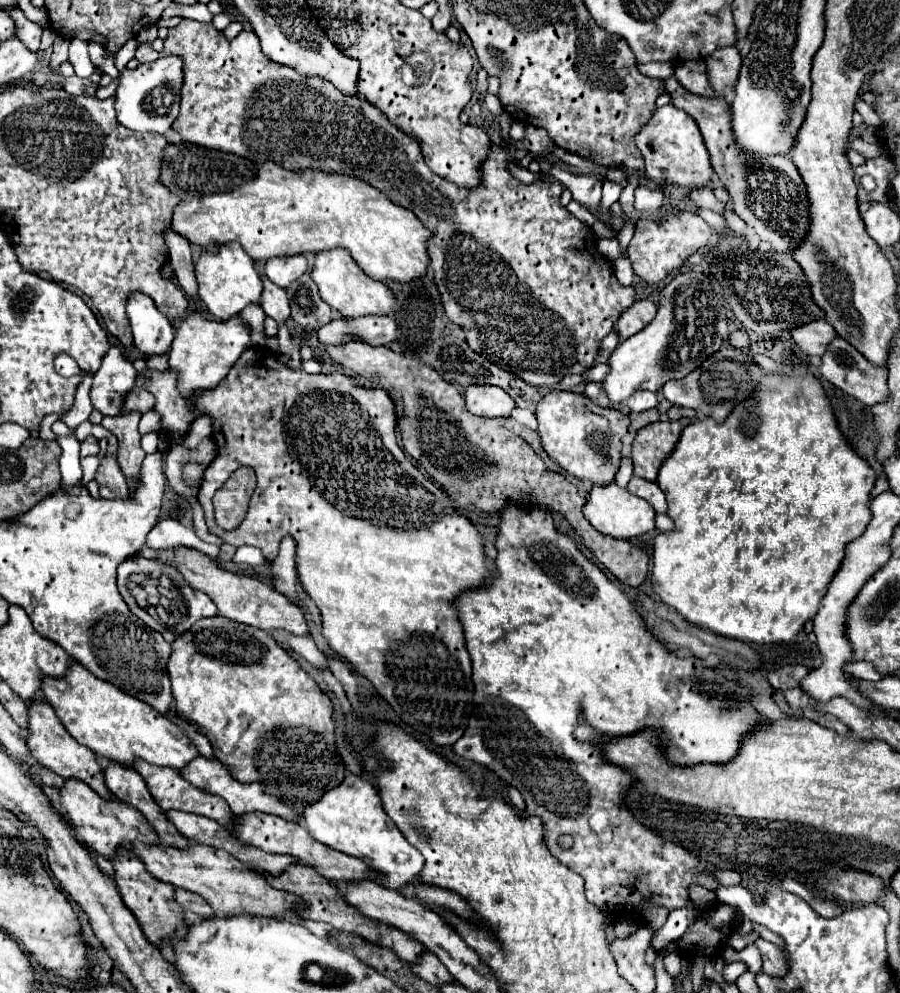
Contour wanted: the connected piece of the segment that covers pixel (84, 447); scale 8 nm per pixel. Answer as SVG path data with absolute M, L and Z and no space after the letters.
M89 436L86 441L82 441L80 444L81 457L96 456L99 450L99 441L92 436Z

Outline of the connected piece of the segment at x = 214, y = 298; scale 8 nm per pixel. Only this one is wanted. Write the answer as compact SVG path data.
M238 241L230 245L222 245L218 253L204 251L196 263L196 279L198 279L198 295L204 307L218 319L226 321L242 311L242 307L250 303L260 303L262 297L262 279L258 271L254 271L254 261Z

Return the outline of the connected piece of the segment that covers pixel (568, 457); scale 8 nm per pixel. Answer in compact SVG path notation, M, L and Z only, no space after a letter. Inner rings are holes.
M550 391L538 403L536 417L544 451L566 473L592 485L606 485L614 481L622 459L622 437L630 425L626 415L616 409L604 409L578 393Z

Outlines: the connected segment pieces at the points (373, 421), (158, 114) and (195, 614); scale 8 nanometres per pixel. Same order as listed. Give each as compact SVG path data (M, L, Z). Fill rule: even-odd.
M246 349L242 353L242 357L236 361L236 365L230 369L228 377L216 389L202 391L196 397L196 401L194 401L196 409L190 409L186 405L186 401L180 397L180 393L176 389L176 373L172 369L164 371L164 373L148 369L142 375L142 379L136 379L136 385L148 389L150 393L154 393L154 397L156 397L154 411L158 411L162 415L162 431L160 431L162 435L168 433L170 437L178 437L184 431L188 431L194 417L198 417L198 415L210 415L212 417L214 441L218 443L218 457L206 469L206 489L200 489L200 493L198 493L198 501L200 501L200 505L204 509L204 517L206 517L206 525L208 525L210 533L218 535L224 543L230 543L230 545L236 545L236 547L240 547L240 543L250 543L250 545L262 549L266 559L276 559L280 539L290 533L296 539L296 571L300 575L304 591L316 601L316 605L318 605L318 609L322 613L324 639L328 641L330 649L336 655L340 655L342 659L346 659L356 673L364 675L374 685L374 689L380 693L380 697L384 697L392 705L392 709L398 713L398 717L404 723L408 723L416 731L428 735L432 739L432 743L436 743L436 745L454 745L464 735L464 729L466 729L468 717L470 717L472 697L474 697L472 663L470 663L470 655L468 655L466 641L464 641L464 627L462 627L462 623L458 619L454 603L456 603L460 593L484 587L488 583L488 579L490 579L490 569L488 569L488 565L484 561L484 557L486 557L484 555L484 539L478 533L478 529L466 517L462 517L462 515L458 515L454 511L450 497L440 487L436 487L426 475L422 475L418 471L418 467L414 467L408 461L406 453L398 447L396 411L394 411L394 403L392 403L390 395L384 389L356 387L342 373L308 375L304 371L294 371L294 369L282 365L276 355L270 355L270 367L262 367L262 351L260 349ZM286 411L290 413L290 445L288 445L288 435L284 435L284 427L282 427L282 419L284 419ZM242 465L248 465L248 467L252 467L256 471L256 489L254 489L254 495L250 499L248 519L244 519L238 529L224 531L214 521L212 493L216 493L220 489L220 485L224 485L226 479Z
M176 55L160 57L154 63L138 65L134 71L124 69L120 73L116 95L114 95L116 119L124 123L126 129L152 131L164 135L172 127L178 115L180 87L182 87L182 59Z
M132 555L118 567L118 589L130 611L142 619L154 631L172 631L182 635L194 621L204 617L214 617L217 607L202 591L192 589L182 575L162 559L148 559L142 555Z

